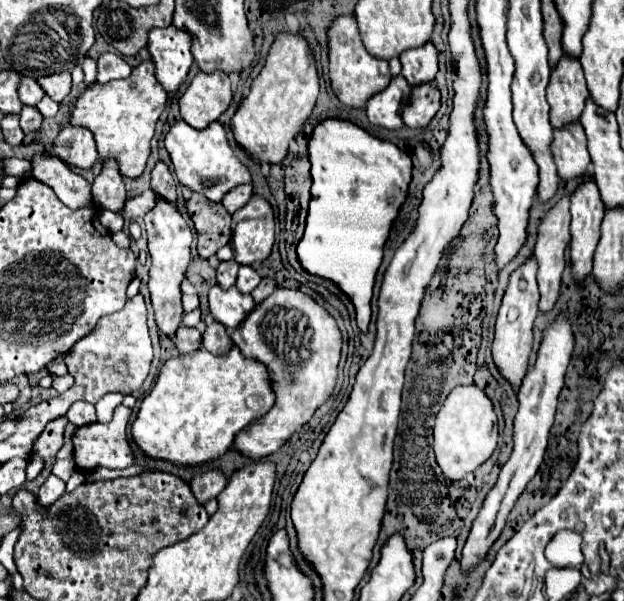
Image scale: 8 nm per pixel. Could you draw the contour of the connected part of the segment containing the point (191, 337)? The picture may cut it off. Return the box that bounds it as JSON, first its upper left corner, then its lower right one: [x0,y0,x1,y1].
[174,326,202,354]

